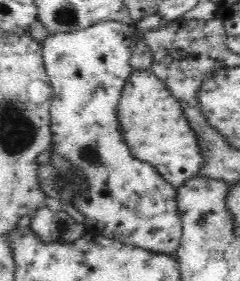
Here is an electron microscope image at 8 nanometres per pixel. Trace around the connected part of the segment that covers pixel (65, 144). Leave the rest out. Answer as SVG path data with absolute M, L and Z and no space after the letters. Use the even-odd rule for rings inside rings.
M105 20L105 22L99 22L99 24L93 24L89 28L69 31L68 33L59 33L57 35L49 34L49 36L43 41L43 56L44 56L44 67L46 68L46 73L50 78L50 87L52 91L52 102L50 108L50 117L51 117L51 131L52 131L52 141L51 149L54 154L57 156L65 157L67 161L75 165L75 169L83 171L87 175L87 183L89 183L89 190L85 190L83 194L75 196L73 202L73 211L76 215L79 215L83 218L85 223L86 230L88 232L93 232L97 235L106 236L107 238L112 238L113 240L121 241L123 244L136 246L142 249L147 249L155 252L162 252L173 255L173 258L176 258L176 250L180 245L182 239L182 220L178 212L178 207L176 204L176 187L165 182L165 179L149 164L145 162L139 162L137 158L131 156L127 144L123 142L121 138L121 125L118 121L117 116L117 107L120 102L122 95L122 90L127 78L134 71L134 68L130 65L130 60L133 54L134 44L136 42L137 36L140 36L136 29L136 22L133 24L123 24L122 22L117 22L116 20ZM153 204L157 206L159 204L159 210L161 210L161 216L155 214L153 210Z

